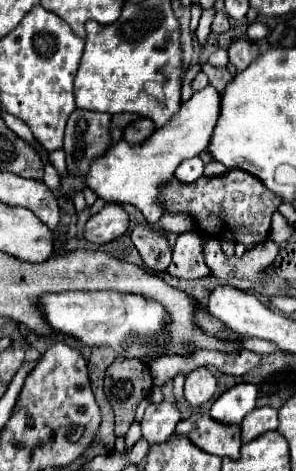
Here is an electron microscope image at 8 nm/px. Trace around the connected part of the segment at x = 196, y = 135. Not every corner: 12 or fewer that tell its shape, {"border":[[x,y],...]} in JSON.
{"border":[[212,86],[144,142],[122,138],[86,174],[66,170],[54,196],[90,188],[164,214],[160,190],[206,150],[220,114]]}

